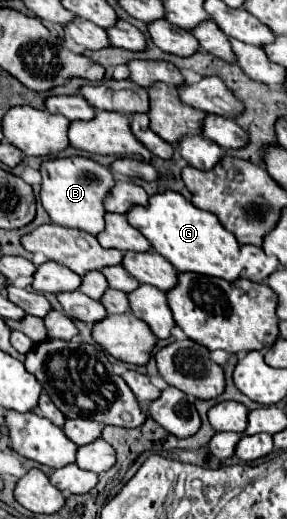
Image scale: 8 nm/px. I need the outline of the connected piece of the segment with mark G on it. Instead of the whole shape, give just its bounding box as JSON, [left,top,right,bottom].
[127,191,245,281]

